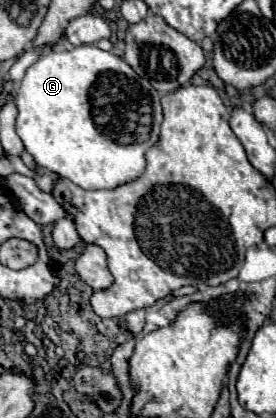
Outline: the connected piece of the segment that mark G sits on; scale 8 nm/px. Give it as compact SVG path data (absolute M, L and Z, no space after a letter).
M79 45L71 51L45 51L25 73L17 95L17 135L39 167L71 179L83 189L113 189L145 173L145 151L159 139L163 109L157 89L141 79L117 55L97 45Z

